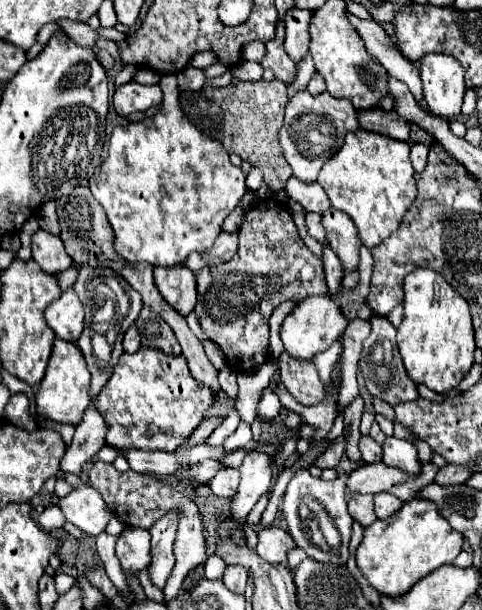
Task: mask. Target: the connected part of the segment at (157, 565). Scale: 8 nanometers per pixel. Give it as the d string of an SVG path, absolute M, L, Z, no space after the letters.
M175 513L165 515L151 527L151 565L147 567L149 579L155 587L163 589L165 581L173 569L175 557L173 557L173 541L175 541L175 531L177 531L177 519Z

